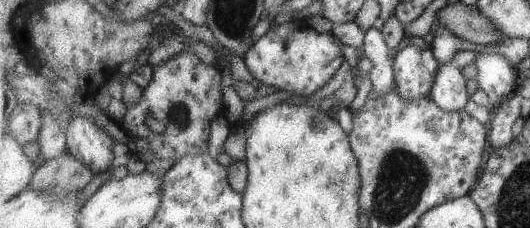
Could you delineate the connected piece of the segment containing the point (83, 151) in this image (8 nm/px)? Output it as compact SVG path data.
M75 117L68 124L66 135L68 152L90 166L94 174L101 174L111 168L111 162L115 158L113 138L101 126L87 118Z

